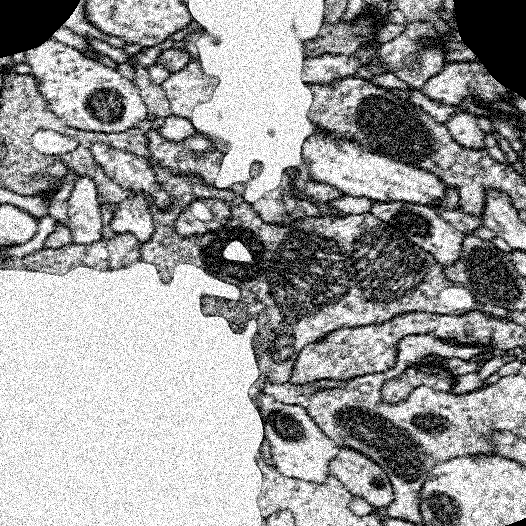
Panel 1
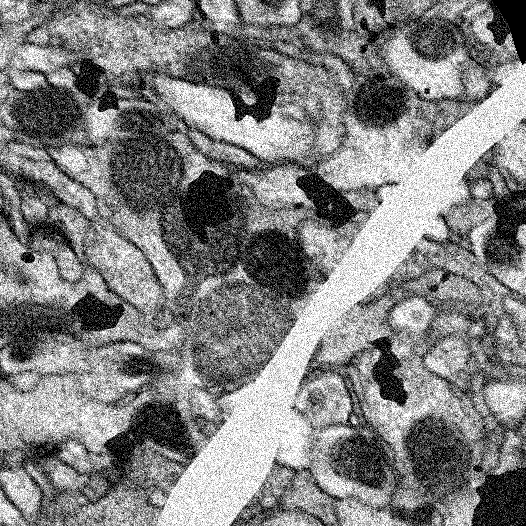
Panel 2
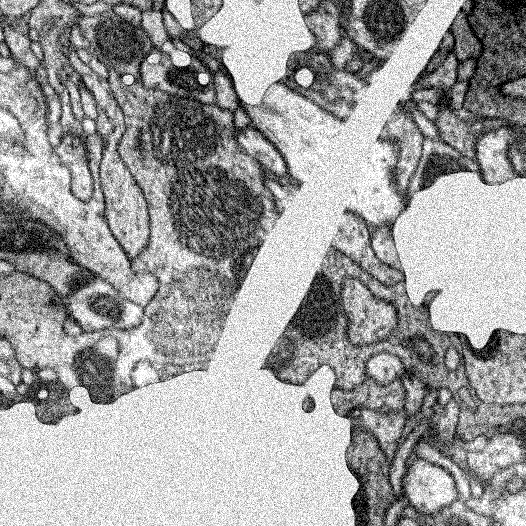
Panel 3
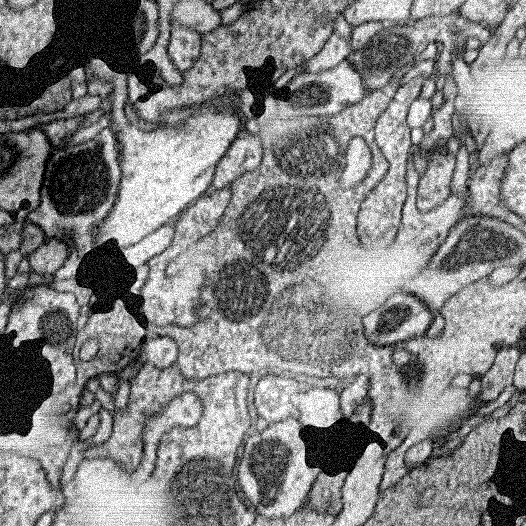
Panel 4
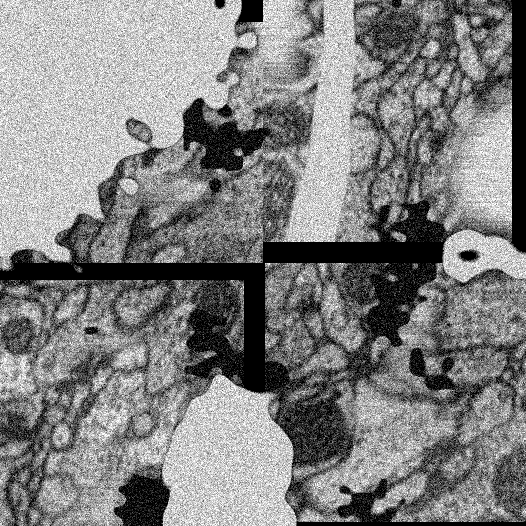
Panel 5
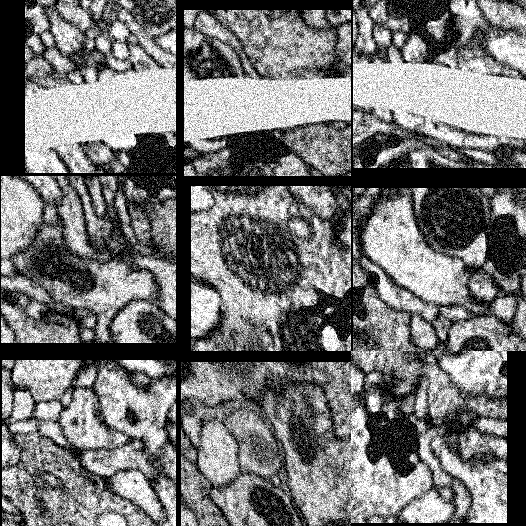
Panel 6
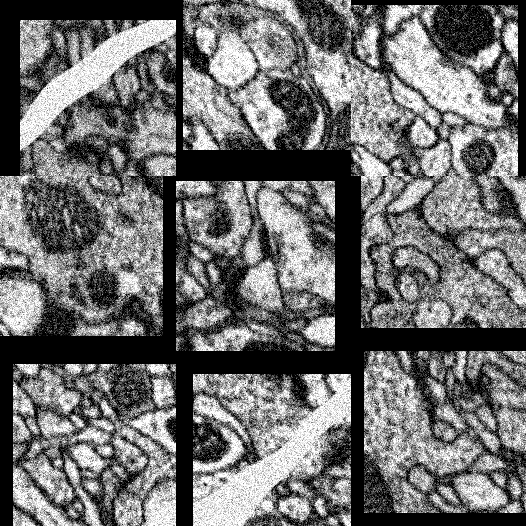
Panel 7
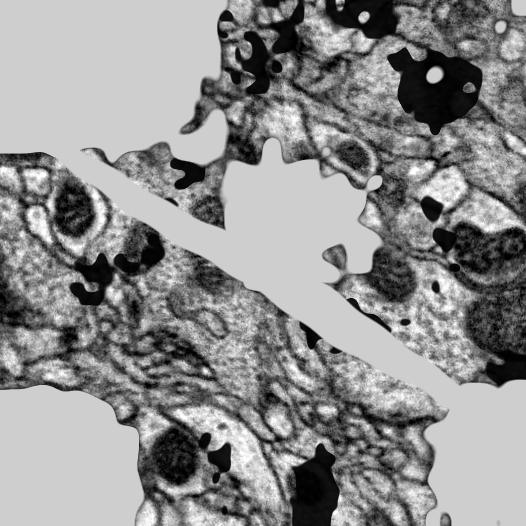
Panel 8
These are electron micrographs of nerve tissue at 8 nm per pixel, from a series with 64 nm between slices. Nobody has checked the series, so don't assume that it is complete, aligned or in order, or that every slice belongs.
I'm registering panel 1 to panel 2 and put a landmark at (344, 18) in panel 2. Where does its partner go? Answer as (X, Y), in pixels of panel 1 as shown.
(347, 20)

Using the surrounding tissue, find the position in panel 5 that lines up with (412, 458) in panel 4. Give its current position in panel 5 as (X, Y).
(163, 218)

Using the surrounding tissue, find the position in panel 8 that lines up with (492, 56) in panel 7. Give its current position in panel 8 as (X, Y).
(207, 485)

